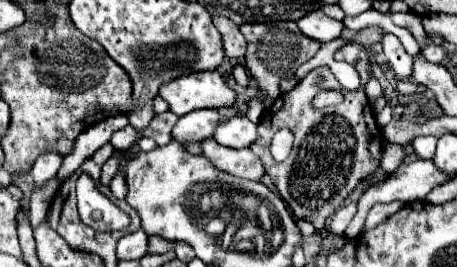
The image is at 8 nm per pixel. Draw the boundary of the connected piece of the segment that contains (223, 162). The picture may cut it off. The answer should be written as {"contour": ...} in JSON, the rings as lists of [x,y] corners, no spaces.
{"contour":[[[205,139],[201,143],[201,147],[203,147],[205,157],[221,171],[227,171],[235,177],[249,179],[249,181],[261,181],[265,175],[263,163],[247,147],[231,149],[231,147],[223,147],[223,145],[215,143],[213,139]]]}

